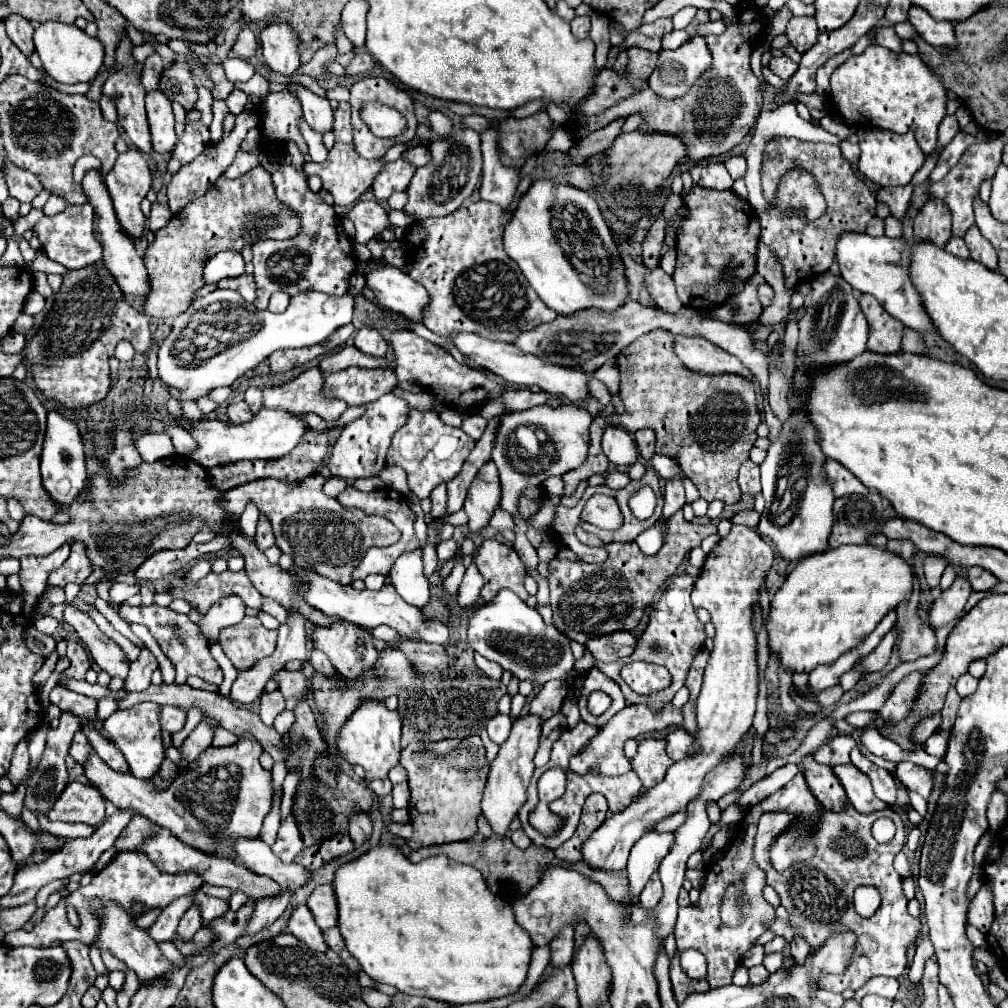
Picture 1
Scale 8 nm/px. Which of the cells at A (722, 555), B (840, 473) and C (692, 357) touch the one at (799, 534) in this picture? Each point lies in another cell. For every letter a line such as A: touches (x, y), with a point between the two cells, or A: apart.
A: touches (759, 533)
B: touches (828, 479)
C: apart

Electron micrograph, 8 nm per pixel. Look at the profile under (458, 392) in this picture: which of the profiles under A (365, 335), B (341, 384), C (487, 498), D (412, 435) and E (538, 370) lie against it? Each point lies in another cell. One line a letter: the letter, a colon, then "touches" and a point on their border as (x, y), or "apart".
A: touches (389, 346)
B: touches (394, 373)
C: apart
D: touches (441, 393)
E: touches (475, 365)

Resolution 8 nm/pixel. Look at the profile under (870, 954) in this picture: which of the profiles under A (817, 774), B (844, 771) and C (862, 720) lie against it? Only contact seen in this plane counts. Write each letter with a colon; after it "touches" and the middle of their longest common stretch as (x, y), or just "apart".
A: touches (837, 811)
B: touches (863, 812)
C: apart

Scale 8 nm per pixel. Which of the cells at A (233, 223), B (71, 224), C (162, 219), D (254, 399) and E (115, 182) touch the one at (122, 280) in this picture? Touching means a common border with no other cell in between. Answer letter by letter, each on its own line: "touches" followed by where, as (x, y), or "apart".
A: touches (147, 277)
B: touches (93, 229)
C: apart
D: apart
E: touches (114, 210)

